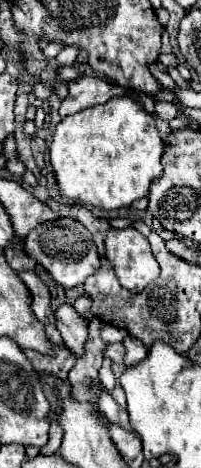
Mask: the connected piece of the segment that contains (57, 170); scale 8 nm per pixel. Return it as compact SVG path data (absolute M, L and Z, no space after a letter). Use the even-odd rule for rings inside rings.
M129 95L113 97L103 105L93 105L61 119L49 145L49 161L59 193L67 199L73 199L75 203L93 205L99 209L129 207L135 199L145 197L149 193L151 181L163 175L163 167L159 163L161 155L163 139L155 127L153 117Z

